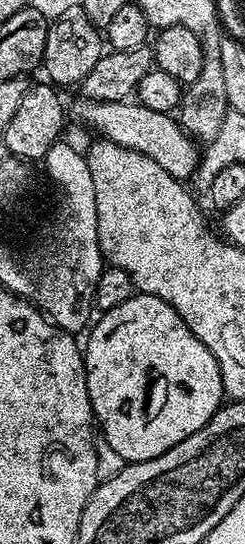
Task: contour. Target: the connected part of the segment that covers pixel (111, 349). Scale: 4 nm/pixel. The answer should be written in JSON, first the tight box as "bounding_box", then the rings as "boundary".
{"bounding_box":[82,293,224,463],"boundary":[[[132,293],[125,304],[102,311],[87,336],[87,346],[85,342],[82,352],[91,413],[95,415],[102,438],[109,440],[124,463],[153,460],[161,456],[161,452],[169,452],[169,448],[181,444],[185,436],[193,436],[193,432],[205,428],[207,421],[224,405],[219,361],[193,336],[185,320],[181,320],[165,300],[152,294]]]}

